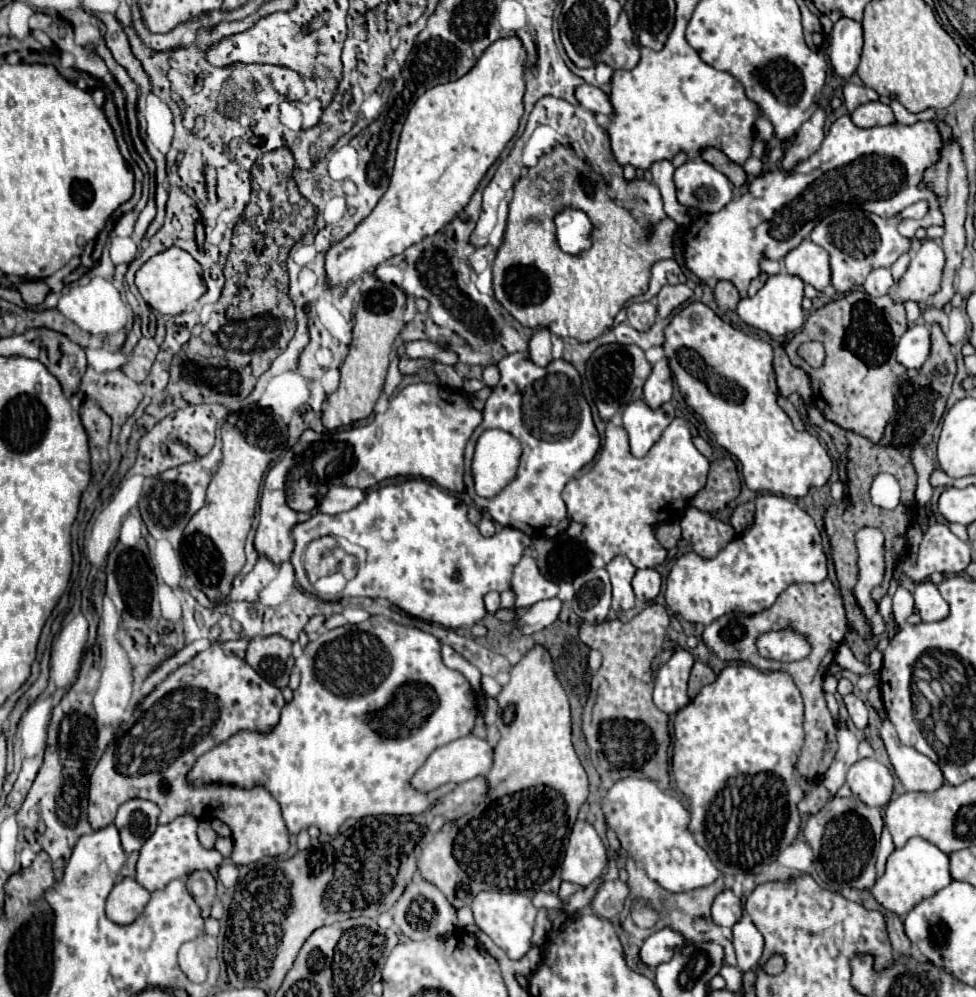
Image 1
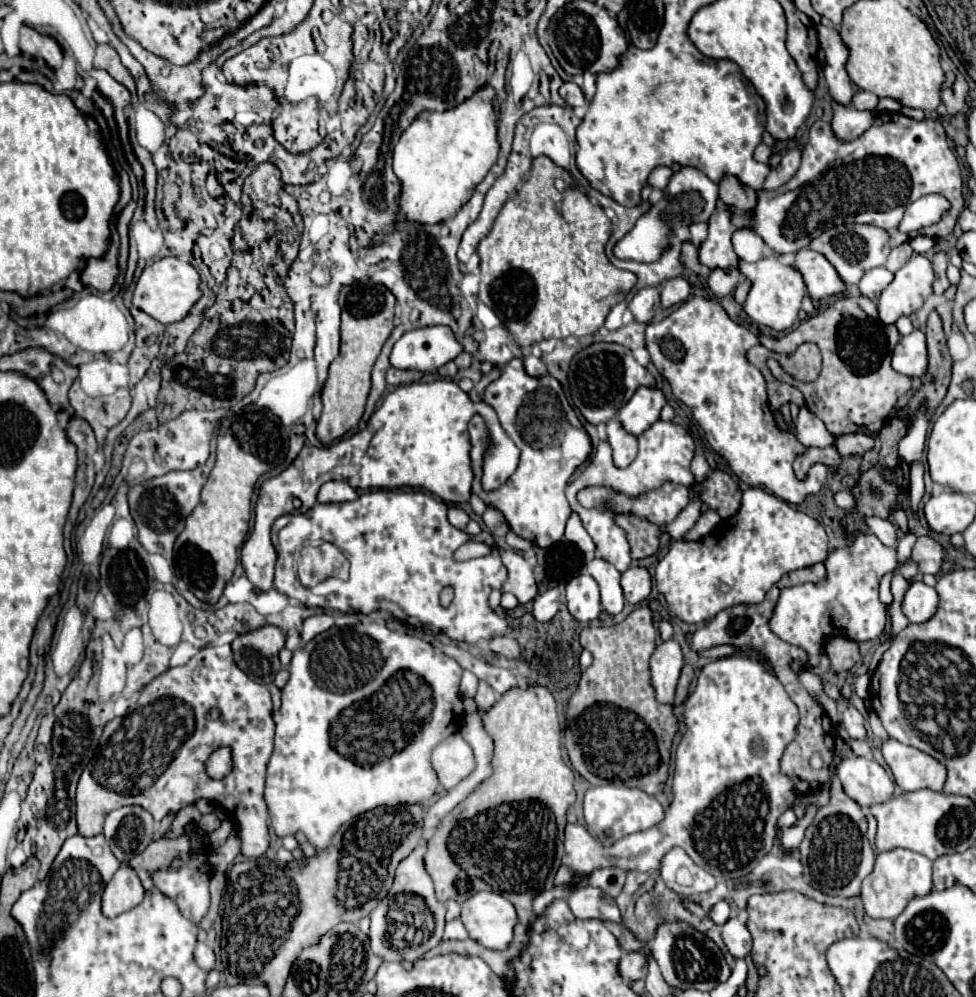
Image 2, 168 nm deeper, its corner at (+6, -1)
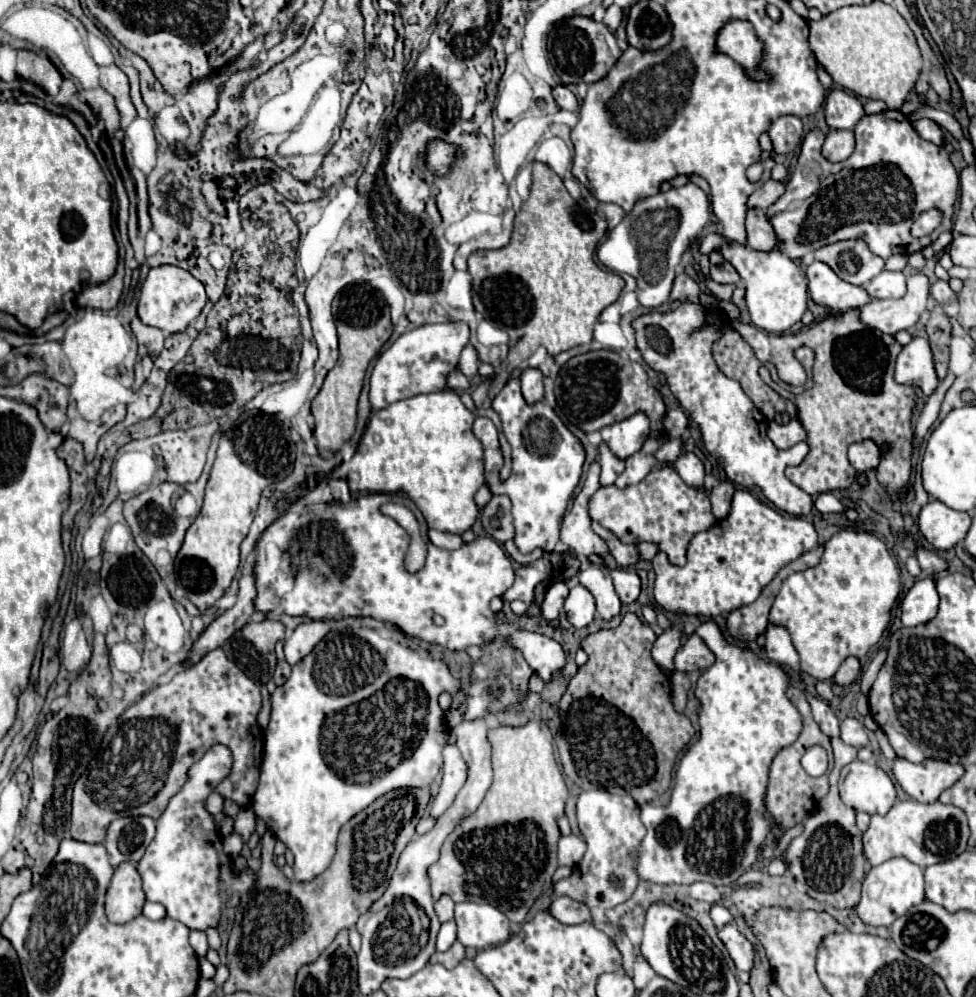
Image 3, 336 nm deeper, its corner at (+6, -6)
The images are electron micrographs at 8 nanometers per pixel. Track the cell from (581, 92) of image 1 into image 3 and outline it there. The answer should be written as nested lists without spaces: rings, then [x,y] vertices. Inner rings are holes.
[[[554,86],[552,96],[562,110],[578,110],[578,100],[566,86]]]

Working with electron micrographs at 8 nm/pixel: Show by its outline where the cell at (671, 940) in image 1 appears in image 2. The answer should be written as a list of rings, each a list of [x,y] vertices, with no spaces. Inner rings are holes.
[[[632,951],[632,953],[622,953],[620,959],[620,975],[628,981],[644,979],[648,973],[648,957],[646,953]]]

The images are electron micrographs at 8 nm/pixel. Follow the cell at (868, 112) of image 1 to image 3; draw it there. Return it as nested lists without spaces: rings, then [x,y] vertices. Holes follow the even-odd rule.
[[[830,130],[822,146],[822,156],[828,162],[842,162],[854,150],[854,132],[850,130]]]

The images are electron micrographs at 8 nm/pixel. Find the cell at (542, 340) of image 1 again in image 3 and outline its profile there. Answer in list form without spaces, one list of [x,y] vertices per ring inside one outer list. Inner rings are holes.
[[[526,368],[520,376],[522,384],[522,396],[528,404],[540,402],[544,398],[544,384],[542,384],[542,372],[536,368]]]

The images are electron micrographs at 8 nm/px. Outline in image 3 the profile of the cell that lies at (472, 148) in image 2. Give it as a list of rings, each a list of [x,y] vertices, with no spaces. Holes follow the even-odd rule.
[[[432,140],[430,142],[426,160],[428,160],[428,166],[430,166],[432,172],[446,174],[450,164],[454,162],[454,158],[456,158],[456,146],[454,144],[444,144],[442,140]]]

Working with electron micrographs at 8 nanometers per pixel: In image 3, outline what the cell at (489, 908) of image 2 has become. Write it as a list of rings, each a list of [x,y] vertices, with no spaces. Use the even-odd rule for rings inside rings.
[[[460,902],[454,920],[458,924],[458,940],[476,950],[504,944],[510,938],[510,920],[490,904]]]

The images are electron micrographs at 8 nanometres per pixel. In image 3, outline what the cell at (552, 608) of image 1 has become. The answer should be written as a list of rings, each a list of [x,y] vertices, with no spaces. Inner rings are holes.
[[[564,582],[552,584],[550,590],[546,592],[546,598],[544,598],[544,604],[542,604],[542,616],[544,616],[546,620],[558,618],[566,596],[568,596],[568,586],[566,586]]]

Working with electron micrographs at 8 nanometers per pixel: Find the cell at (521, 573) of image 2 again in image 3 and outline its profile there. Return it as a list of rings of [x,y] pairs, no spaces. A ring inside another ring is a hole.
[[[543,557],[539,558],[532,565],[522,566],[516,570],[516,580],[512,584],[512,588],[506,590],[506,594],[502,596],[504,600],[512,602],[512,600],[522,600],[526,604],[532,604],[534,600],[534,588],[540,584],[542,580],[546,580],[551,573],[552,565]]]

